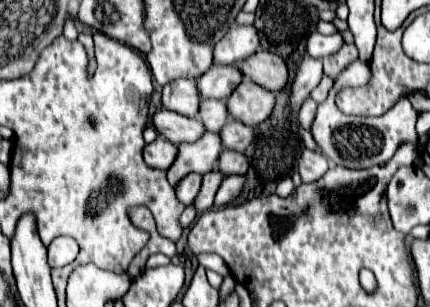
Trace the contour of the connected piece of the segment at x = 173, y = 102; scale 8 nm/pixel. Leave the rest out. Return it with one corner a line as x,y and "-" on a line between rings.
180,79
180,81
172,81
164,85
162,103
166,109
176,111
180,115
198,117
202,97
200,97
200,91
196,89
196,81

